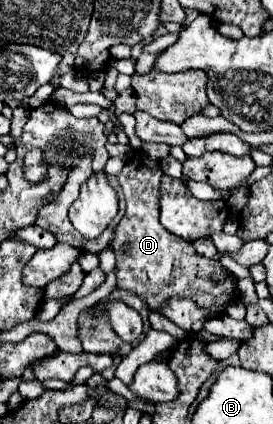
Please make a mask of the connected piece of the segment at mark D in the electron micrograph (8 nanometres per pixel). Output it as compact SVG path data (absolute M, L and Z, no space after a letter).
M126 160L118 182L126 196L126 216L114 228L110 246L116 256L118 288L136 292L152 310L166 302L166 298L192 298L198 306L208 308L212 314L222 312L230 302L240 300L236 278L230 276L224 284L212 284L212 274L220 274L224 268L212 258L200 256L190 242L172 236L158 220L160 210L160 178L162 170L154 160Z

